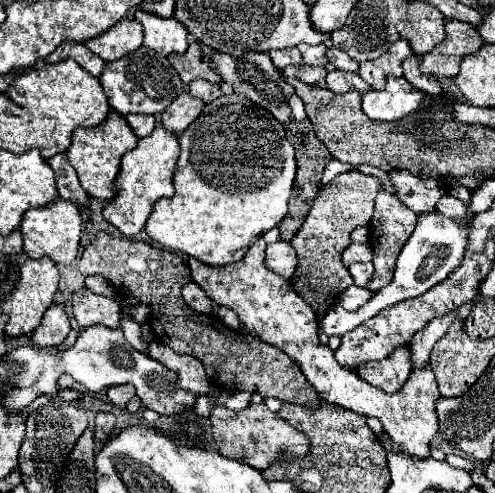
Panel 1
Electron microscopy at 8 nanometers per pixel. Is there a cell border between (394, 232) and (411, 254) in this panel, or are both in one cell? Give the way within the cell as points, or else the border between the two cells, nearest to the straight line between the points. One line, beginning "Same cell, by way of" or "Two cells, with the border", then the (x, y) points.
Two cells, with the border (373, 293), (378, 292), (380, 288), (387, 286), (392, 281), (398, 256), (408, 238), (414, 233), (418, 216)

